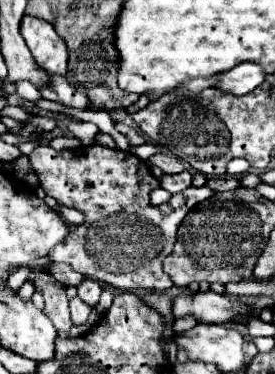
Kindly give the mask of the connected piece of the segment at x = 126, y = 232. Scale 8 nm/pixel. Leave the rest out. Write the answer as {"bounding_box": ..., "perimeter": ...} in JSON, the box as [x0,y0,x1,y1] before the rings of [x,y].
{"bounding_box":[29,145,213,291],"perimeter":[[[39,145],[29,155],[29,161],[47,195],[85,215],[85,221],[73,225],[73,233],[49,251],[47,257],[51,261],[67,263],[77,273],[105,281],[121,291],[165,291],[173,287],[173,281],[163,271],[163,259],[175,245],[175,233],[183,217],[197,203],[213,197],[213,191],[207,185],[187,187],[167,203],[151,205],[149,193],[159,187],[159,181],[147,165],[129,151],[109,149],[103,145],[55,151],[49,145]]]}

